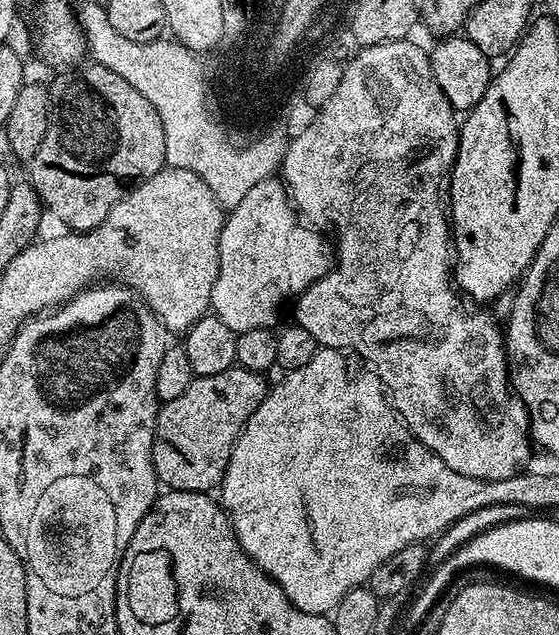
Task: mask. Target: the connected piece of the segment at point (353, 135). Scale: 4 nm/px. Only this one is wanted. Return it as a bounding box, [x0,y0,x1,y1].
[281,40,533,480]

